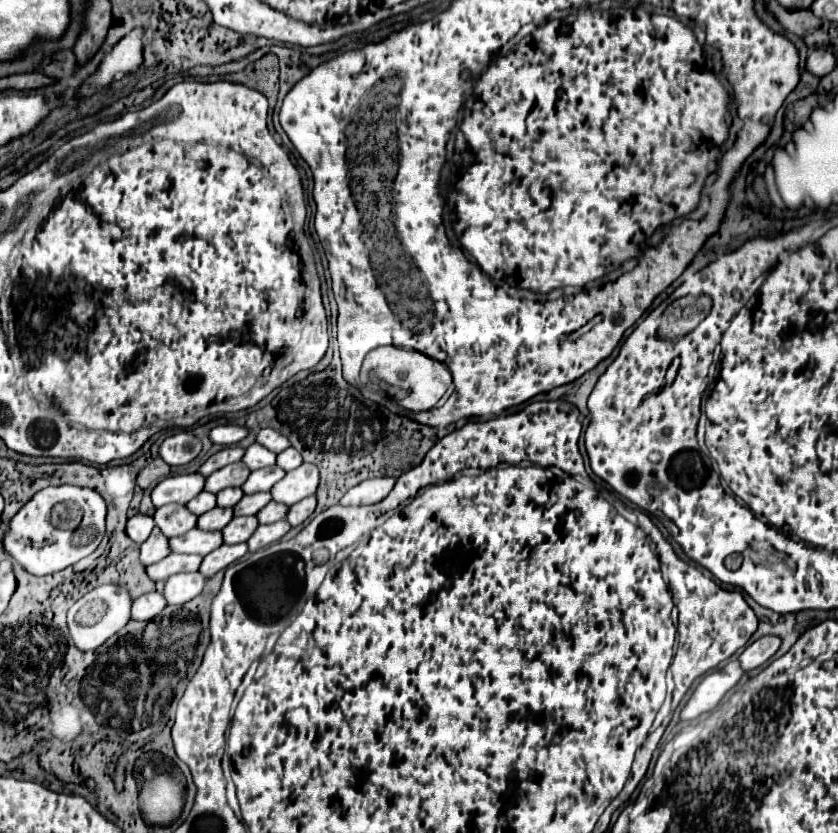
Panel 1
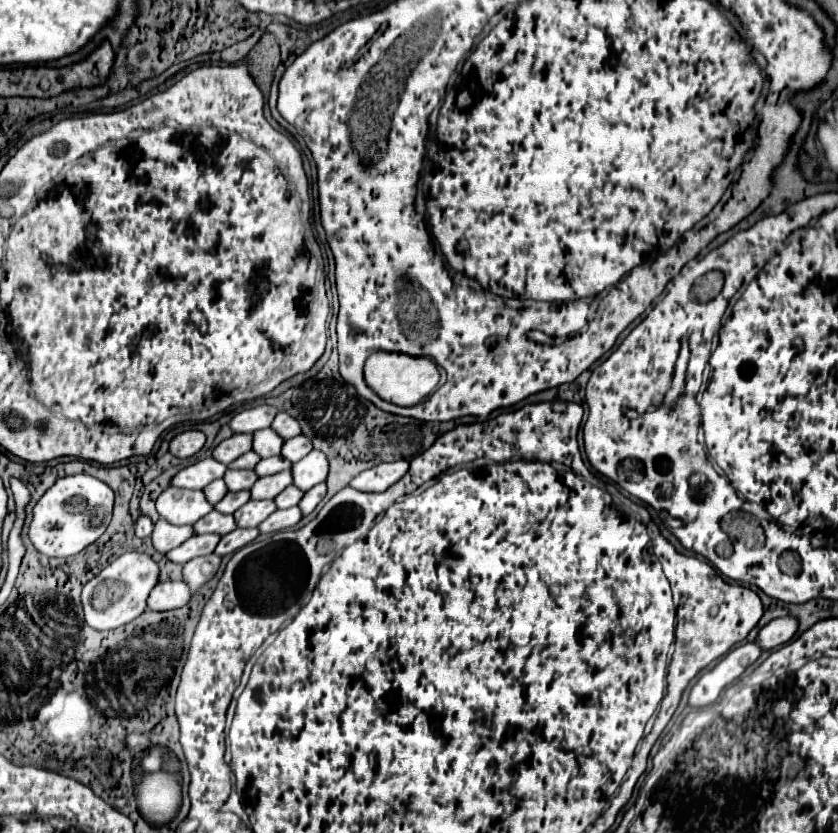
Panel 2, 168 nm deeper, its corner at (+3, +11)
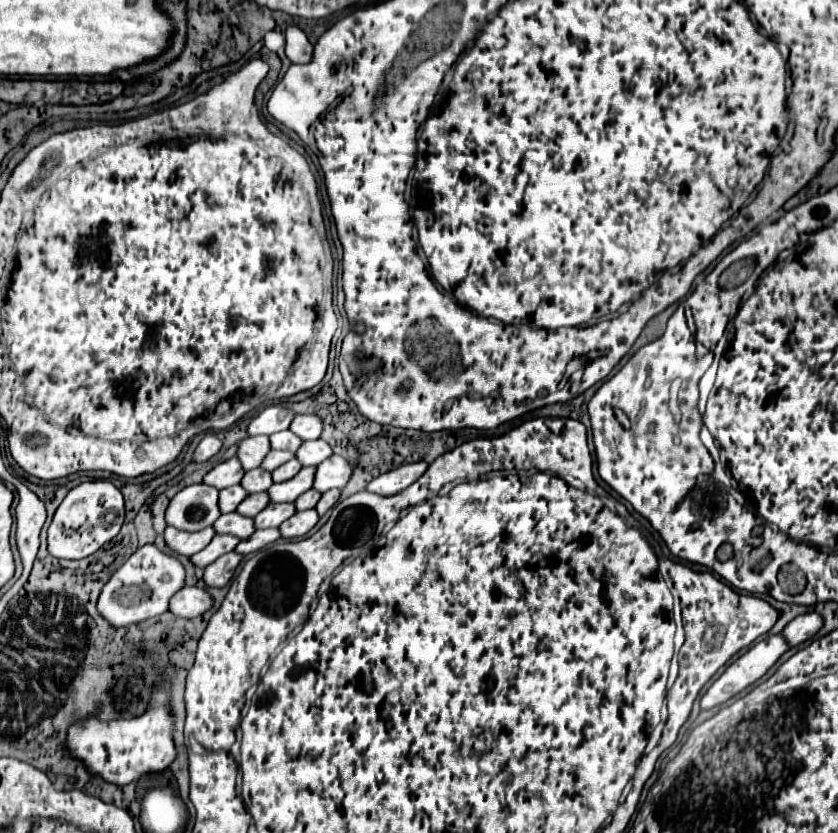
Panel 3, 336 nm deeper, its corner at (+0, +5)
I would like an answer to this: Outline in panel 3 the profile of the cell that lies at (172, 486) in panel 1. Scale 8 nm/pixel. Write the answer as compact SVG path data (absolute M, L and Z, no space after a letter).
M232 457L220 465L216 465L206 477L204 477L204 483L206 485L212 485L216 489L226 489L226 487L232 487L232 485L238 485L244 477L244 469L242 469L242 463Z

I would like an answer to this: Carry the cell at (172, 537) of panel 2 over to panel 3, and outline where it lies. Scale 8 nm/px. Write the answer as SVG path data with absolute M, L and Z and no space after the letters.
M166 527L166 531L164 531L166 545L168 545L172 551L176 551L176 553L180 553L180 555L186 555L186 557L202 551L202 549L214 539L214 535L216 535L214 527L206 527L206 529L196 531L196 533L178 531L178 529L174 529L174 527Z

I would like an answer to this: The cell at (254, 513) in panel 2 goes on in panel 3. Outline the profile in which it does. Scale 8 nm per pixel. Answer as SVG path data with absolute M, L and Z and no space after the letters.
M270 503L270 507L266 507L266 511L260 511L254 517L256 529L264 529L264 527L280 527L286 519L290 519L296 513L294 503Z

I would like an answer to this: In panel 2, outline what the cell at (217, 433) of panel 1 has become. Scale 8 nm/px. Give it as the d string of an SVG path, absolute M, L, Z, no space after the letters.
M257 405L251 409L245 409L241 413L237 413L231 421L229 427L233 433L253 433L257 429L265 429L271 425L273 417L275 417L277 409L269 407L269 405Z

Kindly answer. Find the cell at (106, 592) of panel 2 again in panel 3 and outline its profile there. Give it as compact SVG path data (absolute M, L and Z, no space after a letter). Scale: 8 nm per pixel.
M144 545L104 585L98 599L98 611L114 627L126 627L162 615L168 611L170 599L184 587L184 577L184 565L176 557L162 553L156 545Z

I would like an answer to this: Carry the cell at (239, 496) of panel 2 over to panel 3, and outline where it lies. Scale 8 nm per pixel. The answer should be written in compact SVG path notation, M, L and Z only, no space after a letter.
M264 491L264 493L254 493L254 495L248 495L240 505L238 505L238 513L240 515L246 515L246 517L254 517L258 515L266 505L270 503L270 495Z

